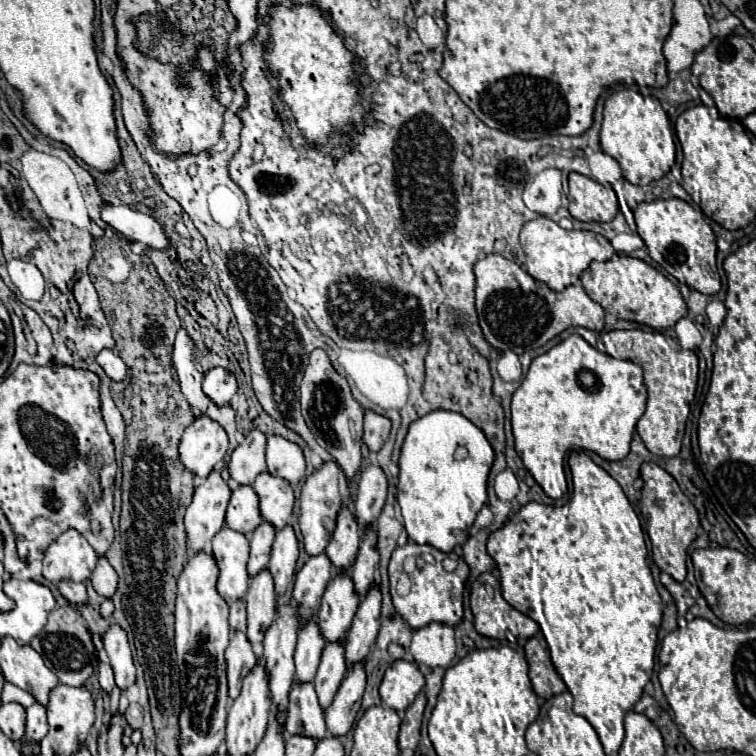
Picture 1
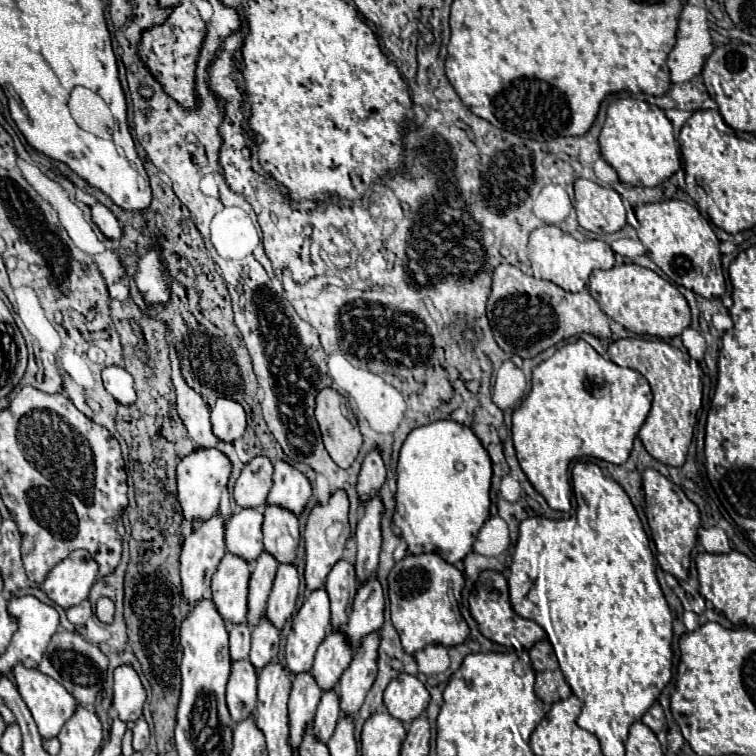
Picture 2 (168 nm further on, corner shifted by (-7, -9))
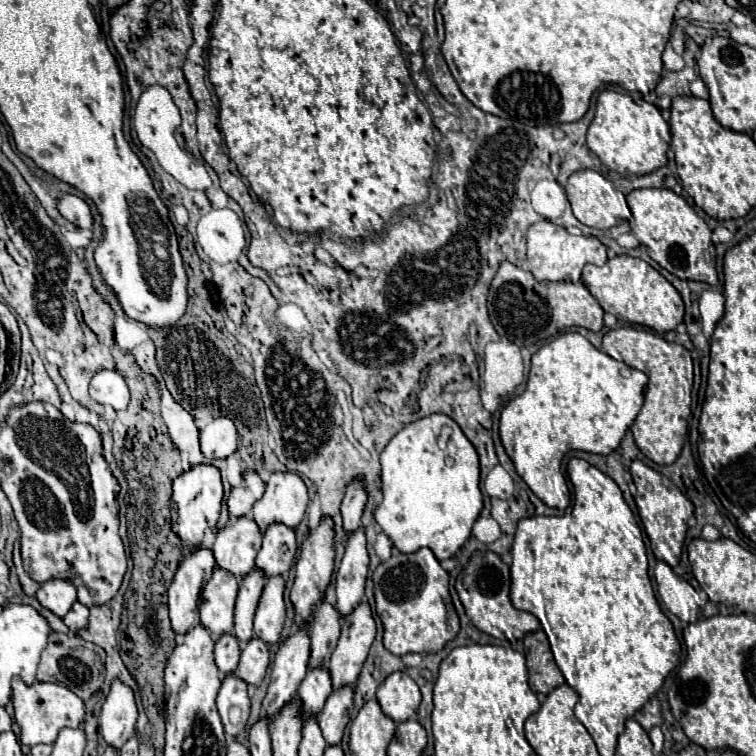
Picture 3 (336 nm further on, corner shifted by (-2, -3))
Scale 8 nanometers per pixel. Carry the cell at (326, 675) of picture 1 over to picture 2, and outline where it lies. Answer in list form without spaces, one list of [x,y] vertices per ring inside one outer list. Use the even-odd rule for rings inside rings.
[[[328,690],[322,694],[322,700],[318,704],[316,716],[314,716],[314,736],[318,738],[318,742],[328,742],[334,734],[336,722],[340,718],[340,706],[338,706],[338,694],[334,690]]]

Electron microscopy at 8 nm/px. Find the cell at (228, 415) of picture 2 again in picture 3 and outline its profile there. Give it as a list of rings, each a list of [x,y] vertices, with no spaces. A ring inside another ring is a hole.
[[[219,416],[213,418],[203,430],[201,430],[201,450],[207,460],[213,458],[227,458],[237,448],[237,430],[231,418]]]

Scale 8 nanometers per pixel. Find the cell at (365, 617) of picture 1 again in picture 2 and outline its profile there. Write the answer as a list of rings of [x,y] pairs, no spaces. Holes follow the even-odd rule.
[[[368,634],[360,646],[360,650],[354,654],[348,670],[338,682],[338,698],[340,698],[340,712],[346,716],[354,716],[368,690],[374,684],[376,678],[376,656],[378,656],[378,634]]]

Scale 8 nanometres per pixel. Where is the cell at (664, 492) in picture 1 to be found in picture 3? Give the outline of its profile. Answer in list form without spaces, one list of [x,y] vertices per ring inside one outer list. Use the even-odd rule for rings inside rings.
[[[633,460],[631,476],[637,486],[637,494],[635,494],[637,510],[639,510],[643,528],[649,536],[655,558],[667,562],[669,566],[677,566],[681,550],[683,550],[683,540],[685,540],[685,532],[689,526],[689,518],[693,516],[693,504],[681,494],[681,490],[669,478],[645,466],[641,460]]]

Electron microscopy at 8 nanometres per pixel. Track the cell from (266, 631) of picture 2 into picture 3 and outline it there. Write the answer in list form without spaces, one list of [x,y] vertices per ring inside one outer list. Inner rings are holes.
[[[251,638],[243,644],[241,660],[237,666],[237,676],[241,676],[247,684],[259,684],[269,666],[269,650],[267,644],[259,638]]]

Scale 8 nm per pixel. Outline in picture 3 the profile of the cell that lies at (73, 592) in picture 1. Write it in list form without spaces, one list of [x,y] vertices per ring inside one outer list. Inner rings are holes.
[[[75,602],[75,604],[71,606],[71,610],[65,614],[63,622],[65,622],[71,630],[81,630],[81,628],[85,628],[87,622],[89,622],[89,608],[83,606],[81,602]]]

